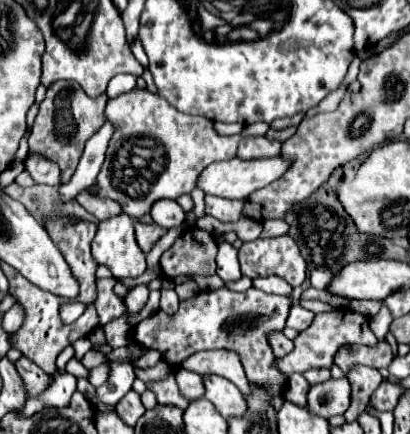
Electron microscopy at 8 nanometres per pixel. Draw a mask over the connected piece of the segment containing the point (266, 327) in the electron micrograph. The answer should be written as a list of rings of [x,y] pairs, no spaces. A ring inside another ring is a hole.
[[[219,288],[211,292],[199,292],[193,298],[183,300],[175,316],[167,316],[161,310],[155,312],[153,316],[139,322],[139,326],[135,326],[133,340],[147,350],[159,350],[161,360],[169,364],[171,372],[167,374],[167,378],[159,382],[147,382],[147,390],[151,390],[157,396],[157,404],[177,406],[185,410],[189,406],[189,400],[179,394],[175,382],[175,370],[181,368],[181,364],[195,352],[227,348],[235,350],[241,356],[243,368],[251,384],[261,386],[271,396],[281,396],[287,388],[289,378],[275,368],[277,358],[269,346],[267,334],[271,330],[283,332],[289,308],[291,300],[287,296],[265,294],[257,288],[249,288],[247,292],[231,292],[227,288]]]

